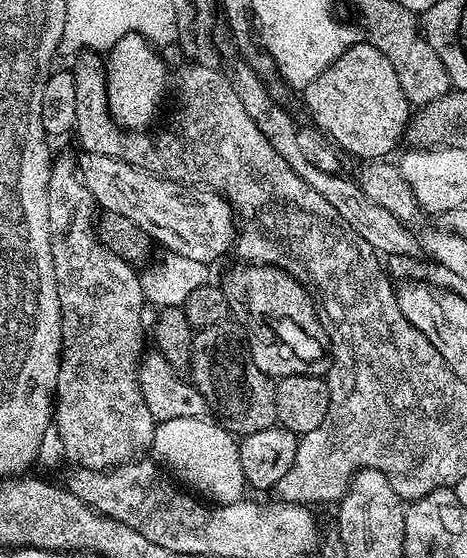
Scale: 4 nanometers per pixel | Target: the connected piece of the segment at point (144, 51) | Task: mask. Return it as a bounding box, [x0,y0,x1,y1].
[103,37,169,129]

